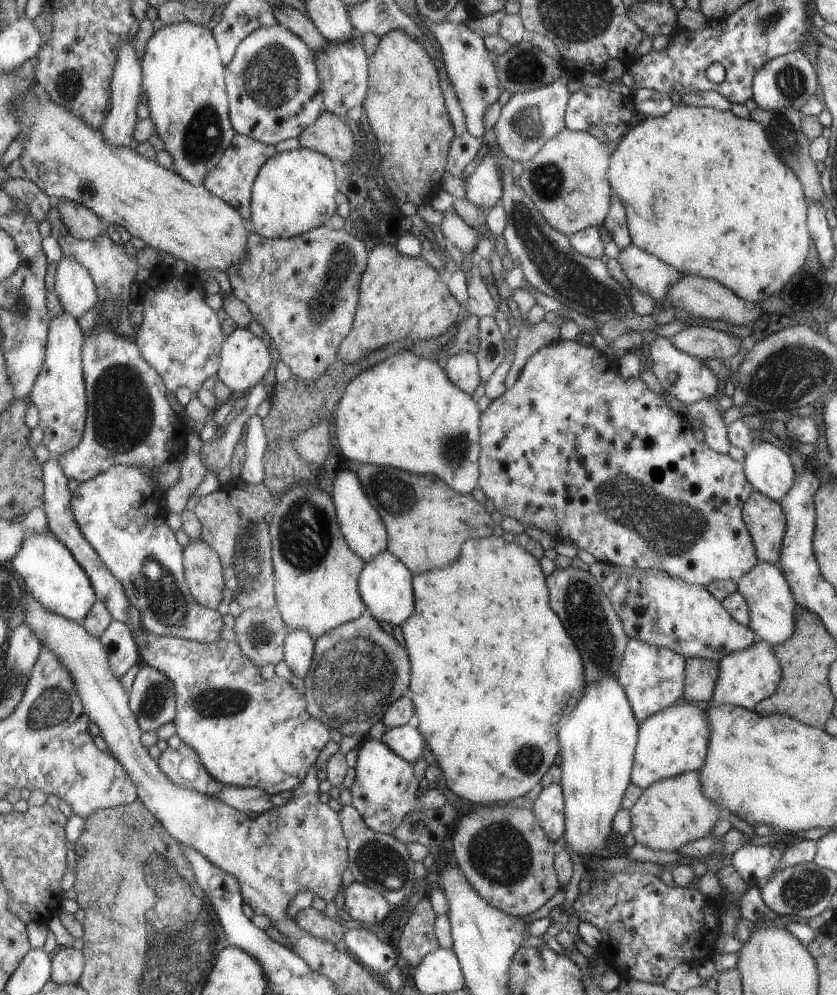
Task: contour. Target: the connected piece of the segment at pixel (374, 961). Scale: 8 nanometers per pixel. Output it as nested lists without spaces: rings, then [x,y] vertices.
[[[350,924],[344,942],[347,950],[377,975],[385,975],[395,965],[395,948],[371,931],[356,930]]]

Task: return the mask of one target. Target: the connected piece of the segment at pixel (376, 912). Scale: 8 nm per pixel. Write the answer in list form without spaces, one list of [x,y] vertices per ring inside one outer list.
[[[356,880],[345,889],[345,892],[345,911],[353,920],[361,923],[378,925],[394,909],[383,894]]]

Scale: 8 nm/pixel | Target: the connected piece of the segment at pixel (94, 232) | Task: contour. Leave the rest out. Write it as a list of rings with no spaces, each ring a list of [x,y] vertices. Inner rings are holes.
[[[59,200],[58,212],[64,226],[75,238],[92,239],[103,234],[101,231],[102,218],[82,204]]]

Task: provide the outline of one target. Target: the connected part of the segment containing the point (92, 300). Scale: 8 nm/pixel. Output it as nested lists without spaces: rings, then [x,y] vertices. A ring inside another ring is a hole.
[[[61,256],[57,266],[55,294],[57,294],[63,308],[73,313],[79,321],[88,310],[91,310],[94,305],[98,304],[98,288],[94,278],[85,265],[72,257]]]

